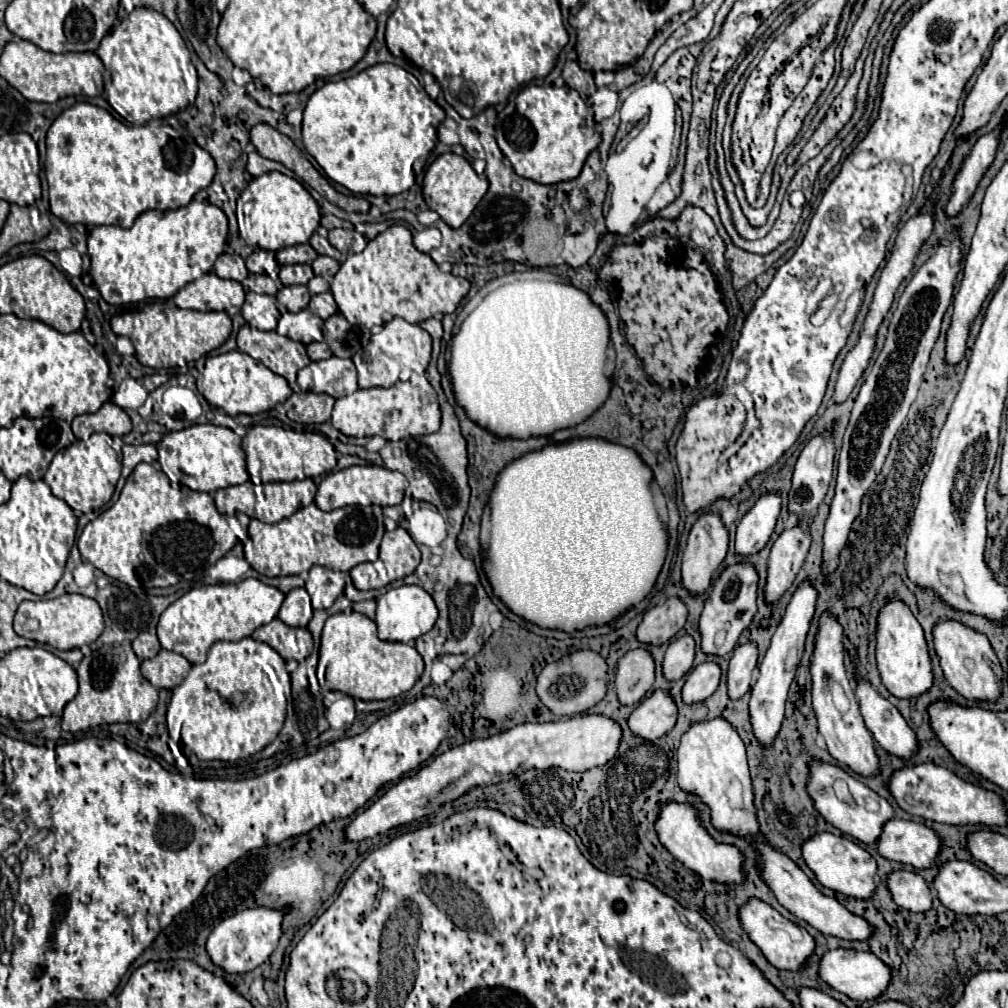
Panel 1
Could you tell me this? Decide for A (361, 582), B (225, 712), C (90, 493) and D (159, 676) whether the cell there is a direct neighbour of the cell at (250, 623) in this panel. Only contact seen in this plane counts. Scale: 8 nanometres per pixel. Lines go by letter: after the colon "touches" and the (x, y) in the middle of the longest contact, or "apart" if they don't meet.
A: apart
B: touches (216, 642)
C: apart
D: touches (178, 653)

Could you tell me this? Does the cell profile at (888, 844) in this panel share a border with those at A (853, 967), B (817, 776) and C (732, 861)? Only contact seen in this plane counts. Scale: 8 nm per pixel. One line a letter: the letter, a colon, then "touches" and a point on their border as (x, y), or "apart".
A: apart
B: touches (881, 828)
C: apart

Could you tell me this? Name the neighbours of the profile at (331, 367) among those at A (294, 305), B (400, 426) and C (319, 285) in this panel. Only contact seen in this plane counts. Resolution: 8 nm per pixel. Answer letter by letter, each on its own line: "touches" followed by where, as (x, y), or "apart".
A: apart
B: touches (347, 395)
C: apart

